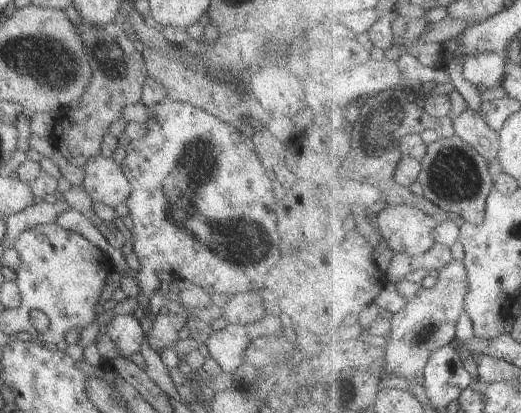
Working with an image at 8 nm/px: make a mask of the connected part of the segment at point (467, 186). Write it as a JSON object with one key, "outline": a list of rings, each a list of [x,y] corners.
{"outline":[[[455,135],[439,137],[435,142],[428,144],[427,155],[421,162],[422,170],[417,188],[422,198],[430,200],[461,222],[467,221],[475,225],[484,222],[487,200],[495,187],[494,176],[487,167],[487,158]]]}

